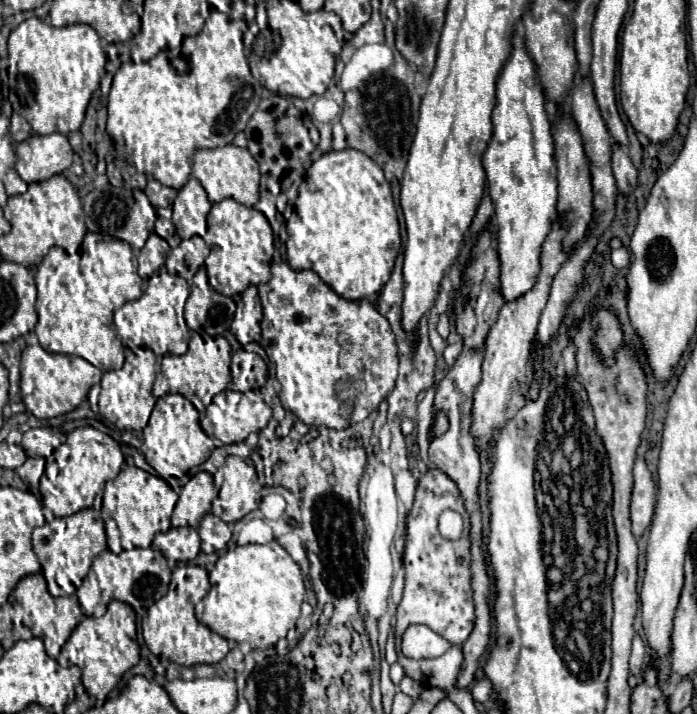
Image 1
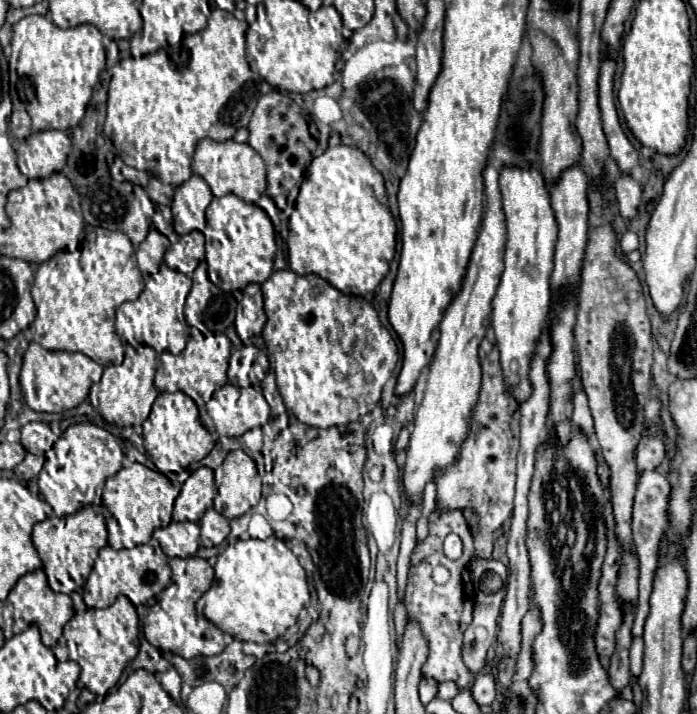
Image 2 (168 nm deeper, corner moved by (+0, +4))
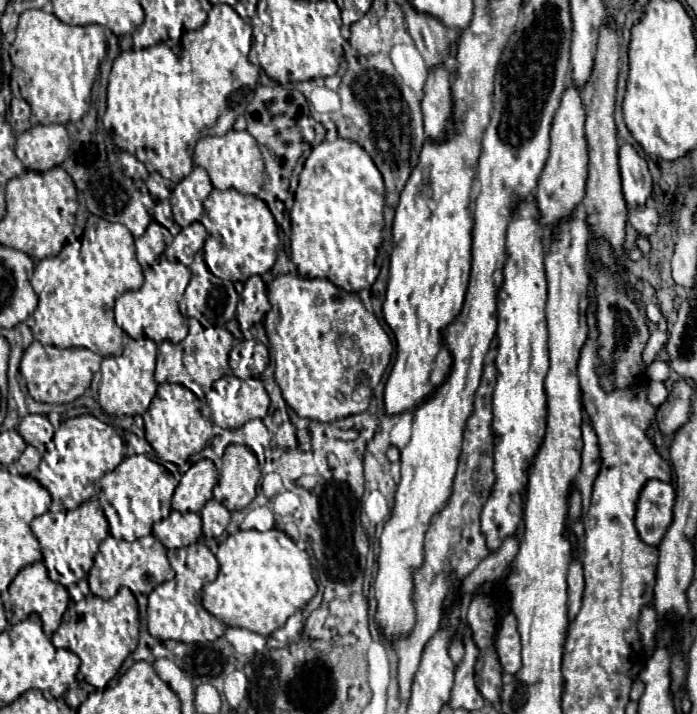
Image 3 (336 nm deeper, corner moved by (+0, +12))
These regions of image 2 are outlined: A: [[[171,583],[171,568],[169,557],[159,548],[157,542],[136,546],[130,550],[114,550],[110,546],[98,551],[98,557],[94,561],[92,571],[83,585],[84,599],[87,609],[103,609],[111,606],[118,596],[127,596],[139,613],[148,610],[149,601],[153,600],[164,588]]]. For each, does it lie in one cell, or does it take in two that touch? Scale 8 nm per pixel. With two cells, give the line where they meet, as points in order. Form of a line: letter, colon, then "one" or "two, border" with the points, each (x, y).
A: one

